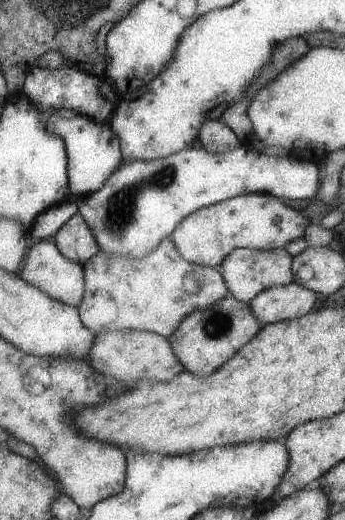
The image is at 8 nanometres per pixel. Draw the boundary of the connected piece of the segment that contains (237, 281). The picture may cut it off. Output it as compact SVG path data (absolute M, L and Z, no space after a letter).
M235 248L222 259L222 262L216 268L220 270L220 274L226 283L226 288L232 297L247 304L261 290L293 282L291 262L292 256L285 248L274 250Z

